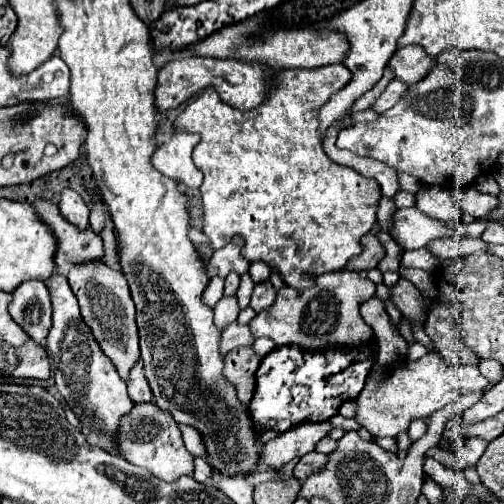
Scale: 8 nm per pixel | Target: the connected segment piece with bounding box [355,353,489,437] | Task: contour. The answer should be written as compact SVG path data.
M427 353L419 361L403 361L395 367L385 381L379 381L383 369L375 365L369 375L365 389L357 397L357 421L375 437L397 437L409 429L413 419L427 421L429 415L447 403L451 403L461 393L479 391L489 385L489 381L479 373L475 365L449 365L439 353Z

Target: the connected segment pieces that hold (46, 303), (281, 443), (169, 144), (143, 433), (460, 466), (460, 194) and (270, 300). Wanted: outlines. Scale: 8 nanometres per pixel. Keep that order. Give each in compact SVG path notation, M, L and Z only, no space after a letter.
M29 281L13 291L9 313L27 335L43 343L51 329L51 299L43 281Z
M323 421L323 423L301 423L285 433L279 433L273 441L265 443L259 463L281 469L293 457L303 457L305 453L315 451L315 445L323 437L327 437L331 429L333 429L331 421Z
M177 131L171 135L169 141L161 143L151 157L151 163L157 171L167 177L179 179L181 185L189 189L197 189L203 183L201 171L191 161L191 151L199 143L197 133L183 133Z
M137 403L129 415L121 421L119 431L119 449L121 457L125 457L129 463L145 467L153 475L165 481L179 479L181 475L193 475L193 455L185 449L185 443L181 439L181 431L169 411L159 409L155 403Z
M467 439L461 447L455 449L455 471L465 471L467 467L477 467L479 457L485 453L487 443L483 439Z
M473 187L455 191L453 197L455 197L455 201L463 207L463 211L469 213L469 215L473 215L475 219L483 219L483 217L487 217L493 209L499 207L497 195L481 193L481 191L473 189Z
M269 281L257 283L255 291L253 291L253 297L251 297L251 307L257 313L261 313L261 311L269 309L275 303L275 297L277 297L277 291L273 289L273 285Z

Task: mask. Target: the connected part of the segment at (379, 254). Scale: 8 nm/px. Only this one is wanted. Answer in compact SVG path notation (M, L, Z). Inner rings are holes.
M367 233L363 237L363 253L355 259L351 259L351 263L347 265L349 271L369 271L373 267L377 267L377 263L385 257L385 247L383 243L377 239L375 233Z

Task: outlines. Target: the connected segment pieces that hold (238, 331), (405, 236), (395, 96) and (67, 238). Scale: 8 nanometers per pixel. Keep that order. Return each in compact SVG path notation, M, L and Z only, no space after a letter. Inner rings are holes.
M237 321L227 325L223 329L223 337L221 337L221 353L229 353L237 347L249 347L253 345L255 339L253 339L253 333L249 331L249 325L239 325Z
M417 207L397 209L393 237L403 249L421 249L427 247L429 241L435 239L467 239L467 229L459 225L459 229L451 229L445 221L423 215Z
M393 79L393 81L387 85L387 89L381 93L381 97L377 99L377 103L373 105L373 109L375 109L377 113L385 113L385 111L389 111L391 107L397 105L397 101L401 99L401 95L403 95L407 89L409 89L407 83L401 83L401 81Z
M37 199L35 203L37 213L41 215L41 219L55 231L57 241L59 241L59 249L57 249L57 257L55 263L63 265L81 265L81 263L89 263L89 261L103 261L103 241L99 235L95 235L91 229L87 231L79 231L75 225L71 225L69 221L65 221L57 209L57 205Z

